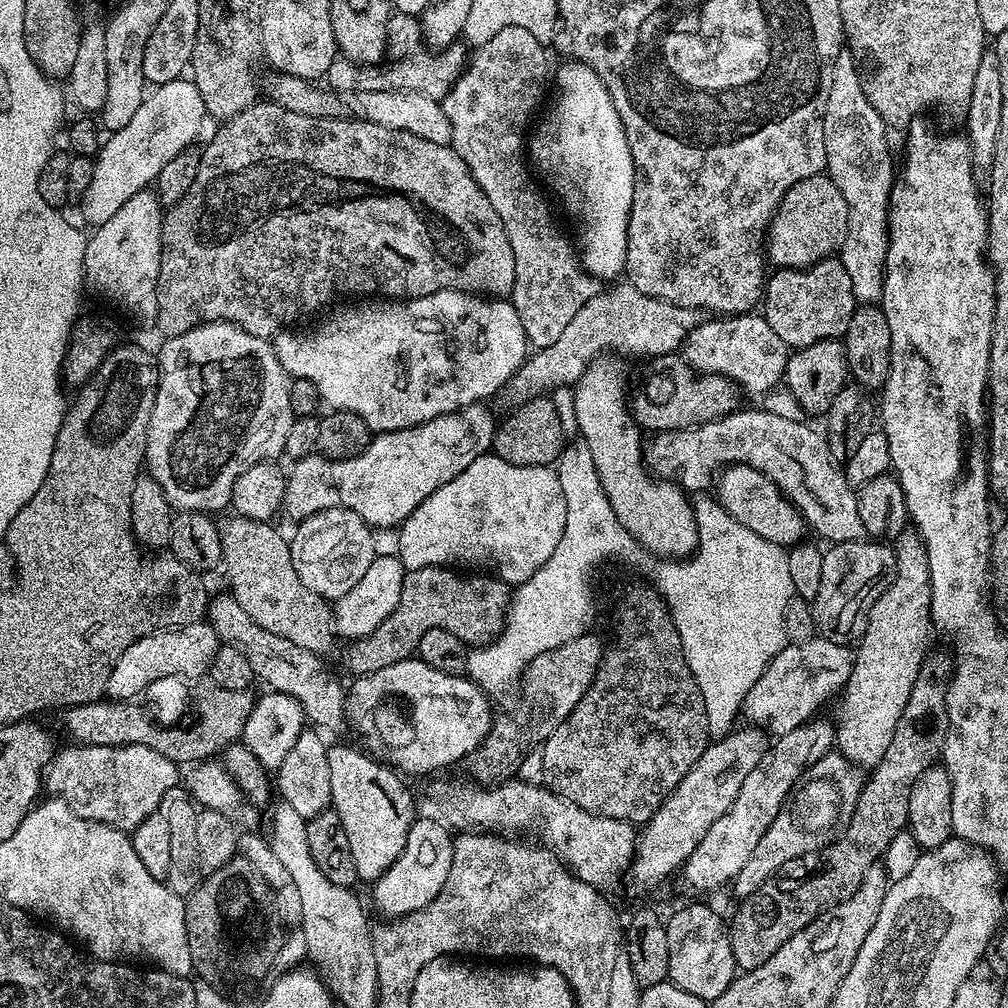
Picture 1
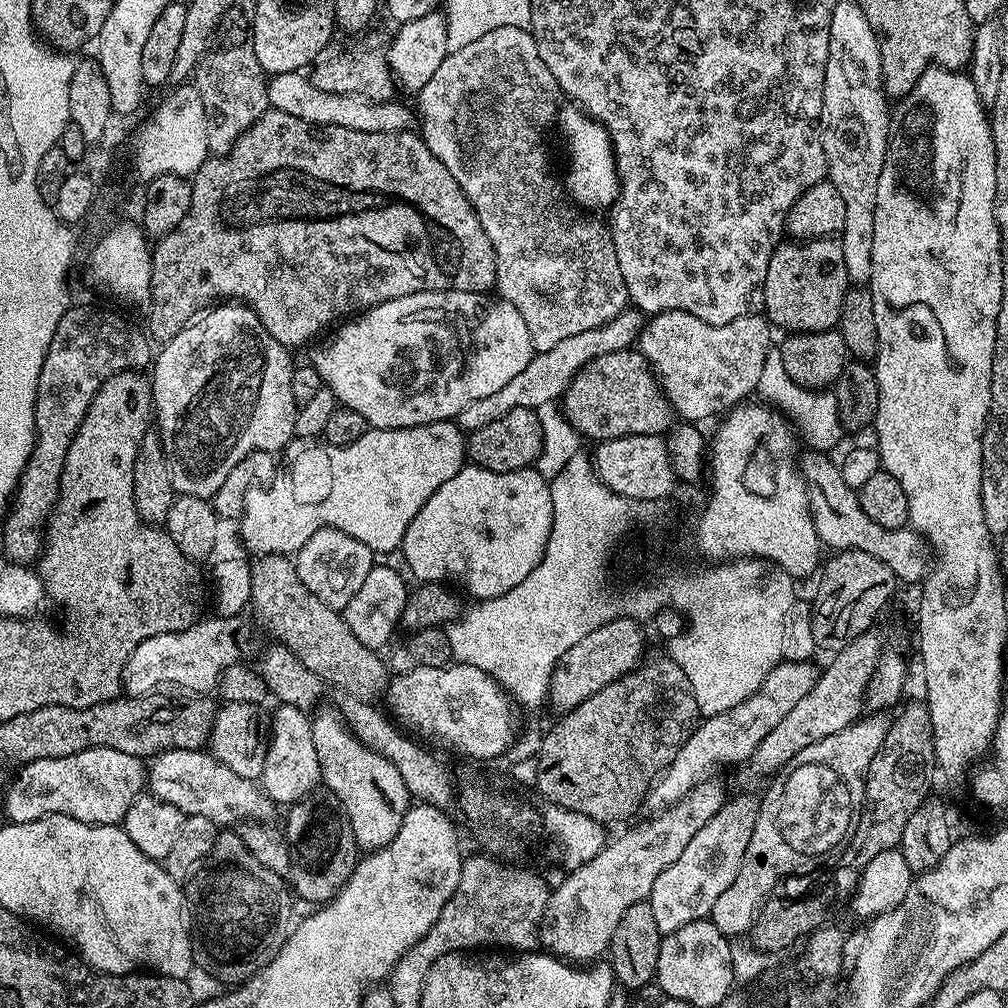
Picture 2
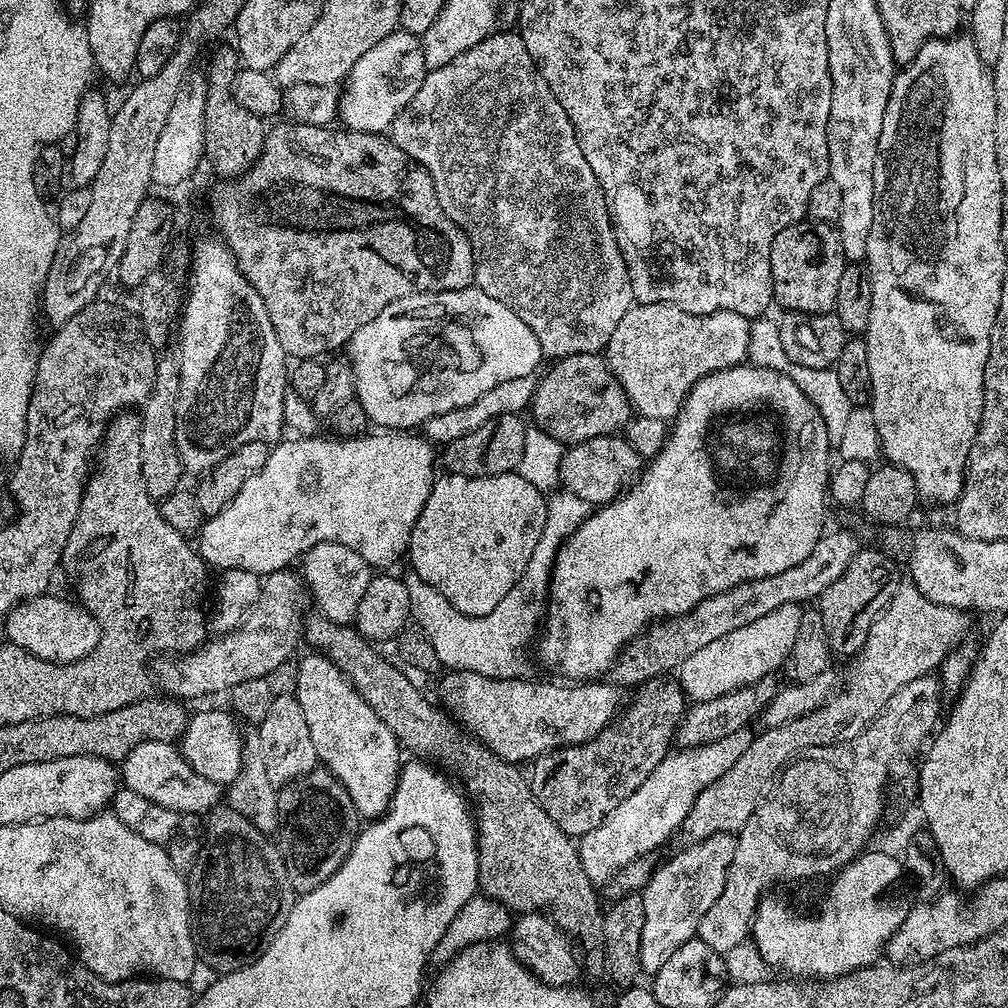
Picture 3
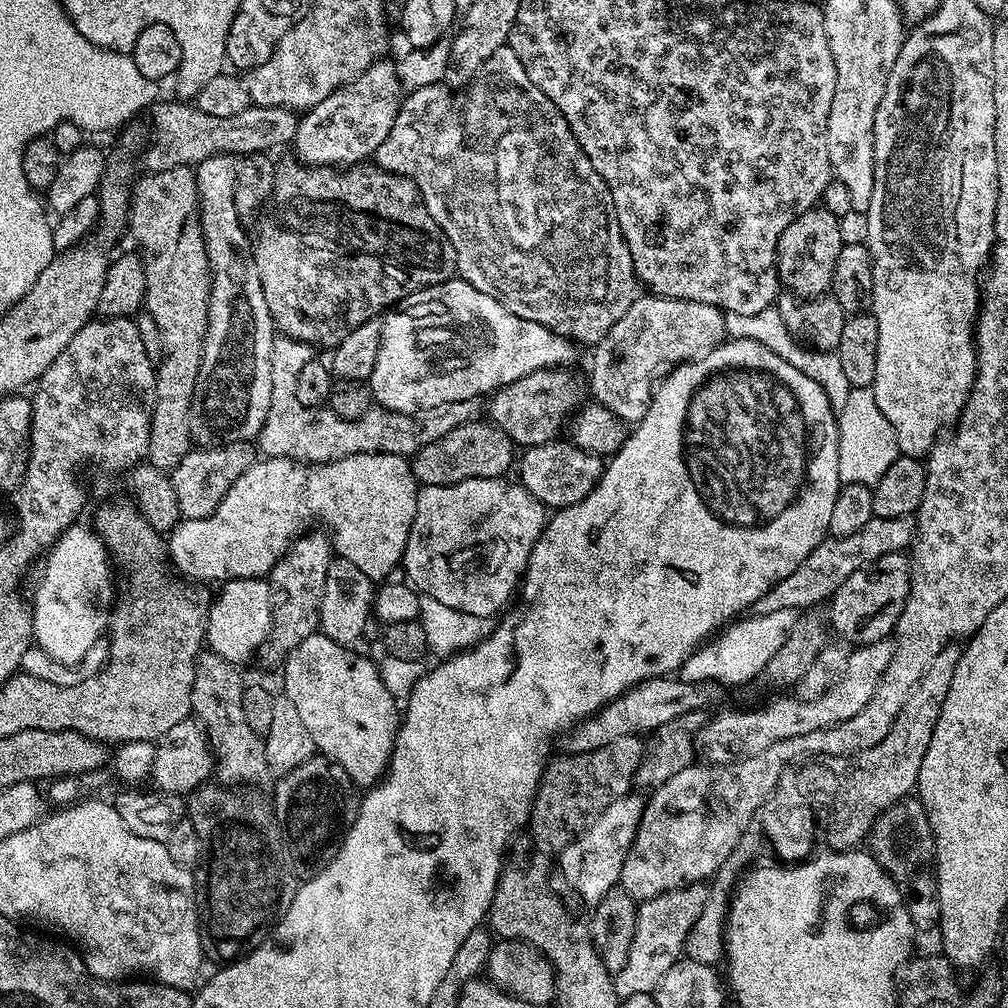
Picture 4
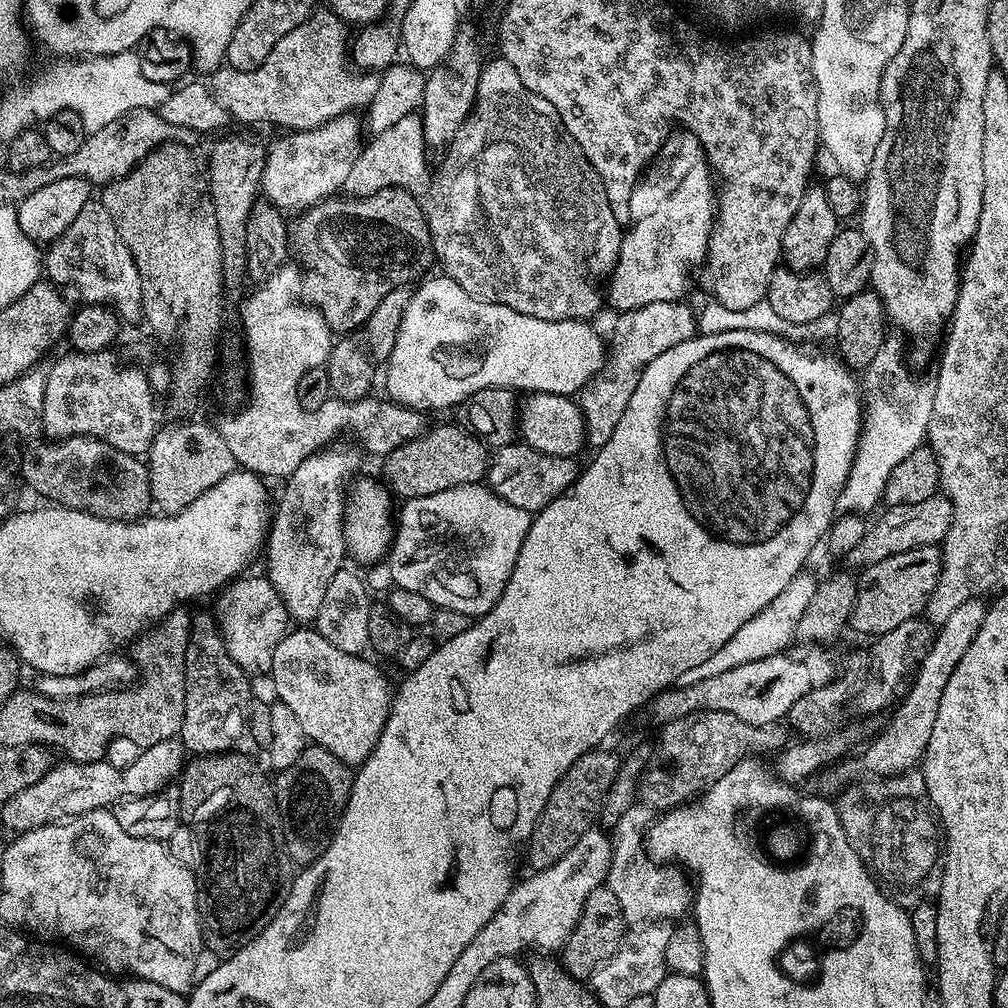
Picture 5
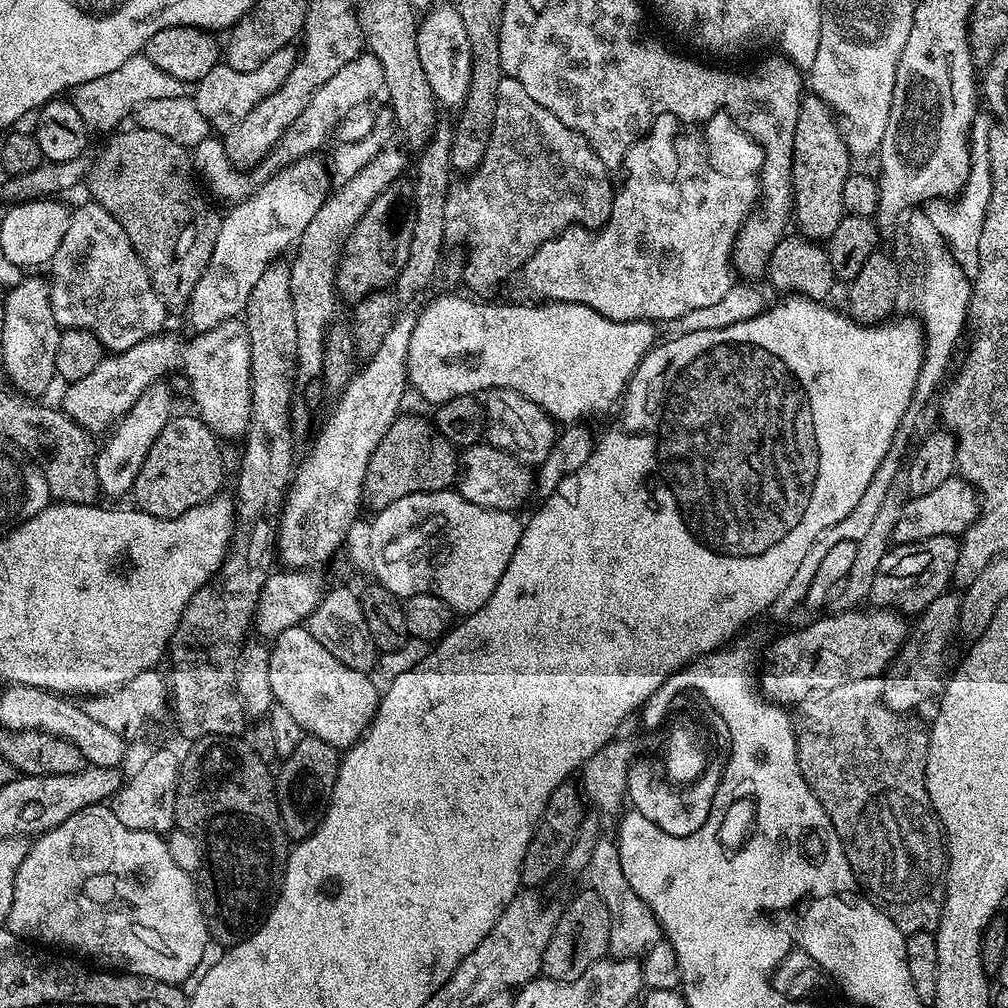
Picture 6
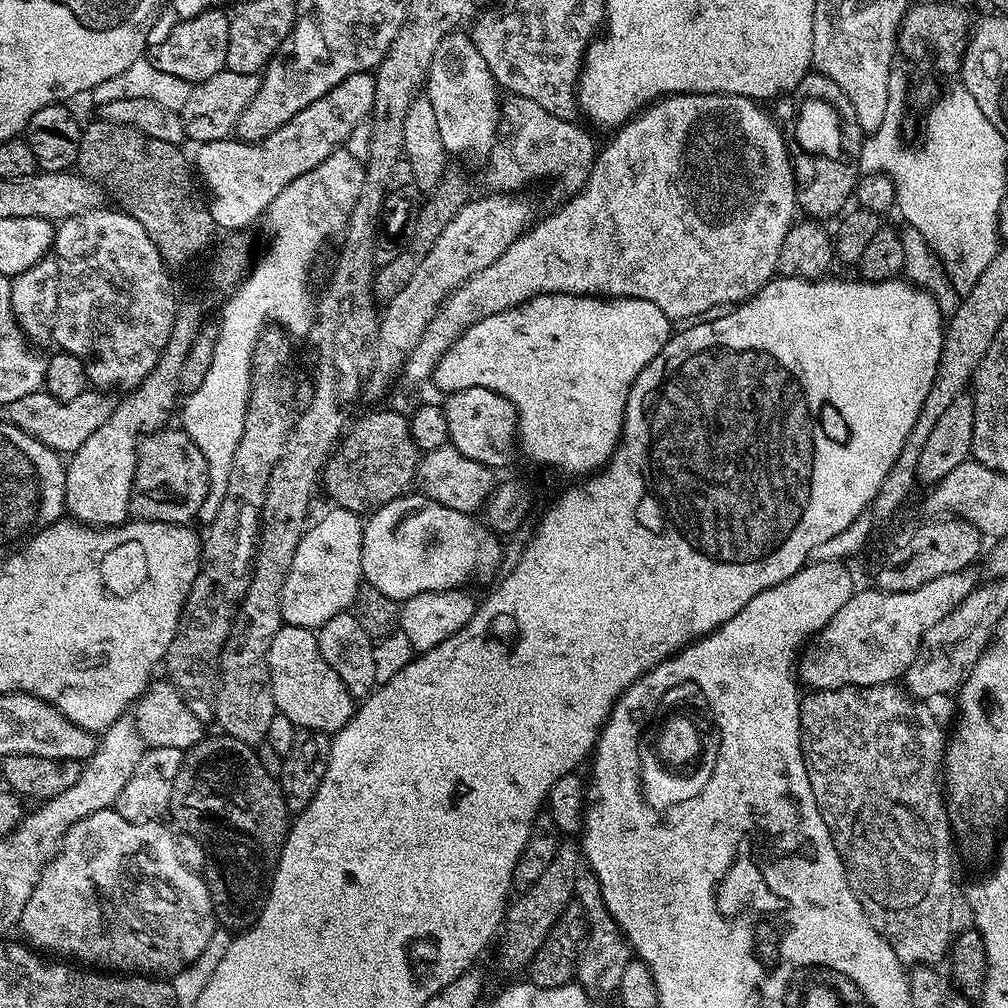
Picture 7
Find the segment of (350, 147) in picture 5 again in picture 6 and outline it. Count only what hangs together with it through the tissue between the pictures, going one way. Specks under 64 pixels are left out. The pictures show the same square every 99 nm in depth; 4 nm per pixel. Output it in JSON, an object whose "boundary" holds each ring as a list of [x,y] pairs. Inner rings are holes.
{"boundary":[[[313,154],[303,156],[301,160],[295,160],[293,164],[288,164],[278,172],[273,172],[267,180],[263,181],[253,191],[252,195],[246,200],[242,200],[231,205],[232,208],[227,213],[223,213],[220,229],[218,230],[218,242],[214,242],[214,254],[210,254],[210,262],[198,278],[198,282],[192,291],[192,297],[186,305],[188,312],[188,324],[192,327],[193,333],[201,333],[218,326],[230,317],[239,317],[248,305],[250,290],[258,286],[258,278],[268,269],[269,264],[277,259],[279,252],[284,252],[293,247],[299,241],[300,235],[310,226],[310,218],[318,214],[325,197],[330,194],[328,180],[330,181],[330,172],[320,161],[319,155]]]}

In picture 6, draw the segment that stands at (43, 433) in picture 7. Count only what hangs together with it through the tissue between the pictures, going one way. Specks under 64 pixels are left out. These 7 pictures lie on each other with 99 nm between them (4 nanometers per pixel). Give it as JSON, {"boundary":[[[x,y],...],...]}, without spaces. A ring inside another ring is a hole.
{"boundary":[[[230,317],[218,326],[208,331],[195,333],[182,348],[174,336],[157,334],[150,339],[144,339],[130,350],[105,355],[95,366],[93,373],[86,377],[69,383],[65,388],[62,398],[61,409],[65,415],[71,417],[85,431],[92,434],[102,430],[105,431],[112,423],[124,416],[132,408],[134,402],[150,385],[157,383],[163,376],[164,370],[172,367],[180,358],[179,366],[190,383],[190,398],[193,398],[196,406],[195,411],[200,420],[218,438],[237,438],[245,431],[248,423],[248,405],[251,403],[251,366],[249,352],[249,336],[247,325],[237,317]]]}

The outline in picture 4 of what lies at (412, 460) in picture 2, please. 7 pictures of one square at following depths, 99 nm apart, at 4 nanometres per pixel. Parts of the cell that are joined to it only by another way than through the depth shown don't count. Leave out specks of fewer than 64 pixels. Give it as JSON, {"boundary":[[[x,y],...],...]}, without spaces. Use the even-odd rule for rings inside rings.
{"boundary":[[[354,454],[327,462],[287,460],[281,456],[260,458],[230,486],[212,516],[184,520],[172,529],[166,540],[166,556],[171,567],[192,582],[264,578],[284,557],[293,540],[309,531],[315,520],[321,520],[330,533],[335,555],[354,562],[366,578],[380,582],[401,567],[406,538],[410,538],[410,526],[414,522],[417,491],[418,481],[412,473],[409,457],[398,454]]]}

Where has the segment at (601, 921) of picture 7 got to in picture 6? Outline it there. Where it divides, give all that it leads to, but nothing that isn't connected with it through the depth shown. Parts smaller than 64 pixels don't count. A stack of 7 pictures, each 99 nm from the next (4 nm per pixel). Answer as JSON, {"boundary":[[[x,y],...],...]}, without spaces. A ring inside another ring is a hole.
{"boundary":[[[601,838],[594,848],[586,871],[587,887],[598,894],[606,904],[606,910],[612,919],[608,951],[615,959],[631,960],[648,951],[654,944],[661,943],[662,929],[650,909],[634,894],[622,874],[622,862],[618,858],[615,839]]]}

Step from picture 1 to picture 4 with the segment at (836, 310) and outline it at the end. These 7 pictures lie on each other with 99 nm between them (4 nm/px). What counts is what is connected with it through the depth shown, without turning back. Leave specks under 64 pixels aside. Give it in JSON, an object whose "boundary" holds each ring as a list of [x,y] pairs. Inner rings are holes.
{"boundary":[[[813,206],[806,210],[786,230],[782,230],[782,238],[778,238],[776,247],[776,273],[780,276],[780,283],[787,291],[794,296],[811,298],[814,296],[823,296],[832,287],[834,278],[834,262],[838,262],[838,254],[843,250],[846,237],[840,233],[841,217],[827,212],[823,206]]]}

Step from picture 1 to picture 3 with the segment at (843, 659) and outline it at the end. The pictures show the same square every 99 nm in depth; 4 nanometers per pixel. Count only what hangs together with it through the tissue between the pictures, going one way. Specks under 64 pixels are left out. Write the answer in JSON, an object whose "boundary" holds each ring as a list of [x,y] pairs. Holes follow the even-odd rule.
{"boundary":[[[743,728],[734,734],[718,738],[714,742],[697,748],[673,751],[665,756],[662,762],[658,762],[658,766],[654,766],[650,778],[646,778],[646,782],[642,782],[642,786],[638,786],[638,790],[634,790],[634,794],[630,794],[630,798],[621,802],[598,827],[587,832],[585,836],[579,837],[580,861],[589,878],[594,882],[611,881],[616,873],[621,872],[627,864],[647,857],[649,855],[647,852],[652,852],[659,844],[666,843],[671,838],[672,832],[679,833],[700,791],[706,786],[710,786],[710,782],[722,778],[722,774],[726,774],[726,770],[730,770],[730,766],[734,766],[734,762],[738,762],[738,758],[742,758],[742,754],[746,754],[746,746],[750,746],[752,738],[753,733],[748,728]]]}

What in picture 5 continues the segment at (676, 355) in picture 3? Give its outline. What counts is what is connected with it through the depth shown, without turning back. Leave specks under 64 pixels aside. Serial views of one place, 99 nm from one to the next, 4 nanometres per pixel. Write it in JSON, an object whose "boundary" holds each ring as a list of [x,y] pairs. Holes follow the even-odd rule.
{"boundary":[[[685,301],[654,302],[649,306],[619,313],[612,328],[611,340],[605,364],[593,379],[581,388],[578,403],[583,410],[585,441],[593,449],[600,448],[609,441],[608,434],[620,421],[620,414],[629,405],[638,371],[658,358],[659,354],[670,350],[680,342],[688,341],[697,333],[695,311]]]}

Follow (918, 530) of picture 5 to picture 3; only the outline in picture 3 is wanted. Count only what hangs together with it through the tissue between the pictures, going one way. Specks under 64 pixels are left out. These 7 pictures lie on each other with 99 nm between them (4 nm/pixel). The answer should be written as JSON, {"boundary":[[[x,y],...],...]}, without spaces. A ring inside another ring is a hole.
{"boundary":[[[825,531],[814,550],[810,550],[810,554],[802,558],[798,566],[790,566],[790,570],[782,570],[782,574],[774,574],[770,578],[744,580],[730,590],[706,597],[701,604],[694,606],[689,612],[683,612],[681,616],[664,618],[653,623],[646,634],[637,636],[627,651],[613,664],[606,674],[607,679],[625,689],[635,689],[648,680],[675,673],[680,664],[690,658],[690,654],[698,654],[698,650],[710,646],[710,642],[718,642],[718,638],[724,638],[726,634],[750,622],[756,622],[758,618],[764,618],[766,614],[778,610],[778,606],[804,606],[815,601],[831,584],[838,582],[838,578],[842,578],[846,566],[850,566],[861,548],[862,544],[856,541],[852,532]]]}

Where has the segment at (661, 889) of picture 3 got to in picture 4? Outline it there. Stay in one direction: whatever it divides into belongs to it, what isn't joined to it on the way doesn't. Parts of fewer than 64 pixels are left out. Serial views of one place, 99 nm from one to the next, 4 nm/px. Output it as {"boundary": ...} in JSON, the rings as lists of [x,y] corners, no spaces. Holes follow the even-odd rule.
{"boundary":[[[704,882],[686,884],[682,888],[675,888],[669,892],[662,893],[660,896],[645,900],[637,907],[634,942],[630,942],[630,954],[626,958],[626,966],[622,966],[622,970],[614,973],[616,993],[619,996],[623,998],[634,994],[655,993],[658,982],[662,982],[666,970],[670,970],[670,966],[674,966],[674,962],[681,959],[684,943],[686,942],[686,934],[690,934],[690,926],[694,926],[694,922],[698,922],[698,914],[702,914],[702,910],[708,907],[710,899],[710,888],[708,892],[708,886]]]}

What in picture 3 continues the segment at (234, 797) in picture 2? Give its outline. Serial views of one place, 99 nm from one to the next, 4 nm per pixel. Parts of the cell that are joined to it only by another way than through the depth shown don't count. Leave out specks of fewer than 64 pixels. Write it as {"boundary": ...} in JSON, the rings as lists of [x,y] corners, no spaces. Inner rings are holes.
{"boundary":[[[142,742],[130,750],[128,757],[122,761],[123,787],[142,794],[142,798],[150,798],[150,802],[158,802],[158,806],[166,806],[178,813],[194,812],[207,814],[217,807],[222,800],[221,785],[210,782],[198,774],[180,755],[175,743]]]}

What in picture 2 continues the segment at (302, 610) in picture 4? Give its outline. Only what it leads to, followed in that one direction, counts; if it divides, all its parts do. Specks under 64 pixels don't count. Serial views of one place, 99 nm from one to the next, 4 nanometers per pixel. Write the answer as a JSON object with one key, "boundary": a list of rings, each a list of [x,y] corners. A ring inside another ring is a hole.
{"boundary":[[[213,615],[213,620],[201,618],[192,624],[186,630],[181,632],[167,632],[166,634],[158,634],[154,638],[146,638],[138,646],[138,650],[134,650],[134,654],[130,654],[130,658],[124,667],[124,679],[122,688],[129,697],[144,698],[155,690],[159,684],[177,684],[180,688],[189,688],[192,694],[208,694],[208,692],[217,687],[220,682],[220,676],[227,668],[233,664],[241,663],[244,648],[240,645],[240,620],[236,618],[225,619],[220,615]]]}

